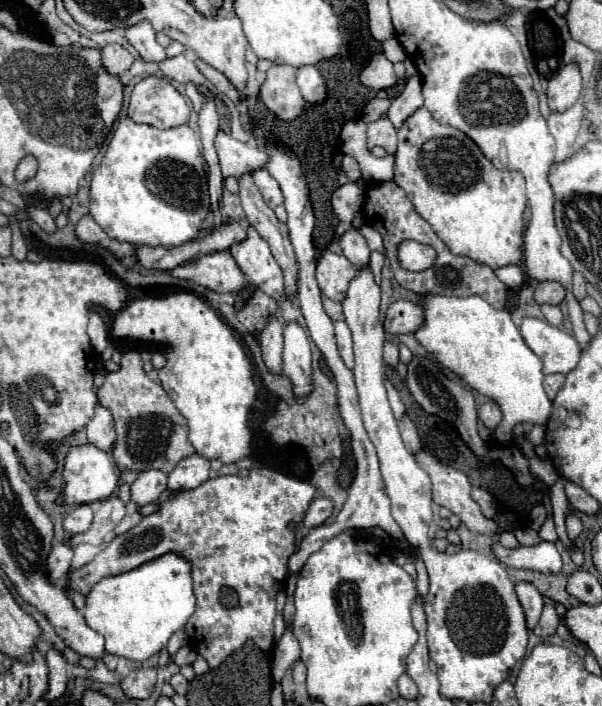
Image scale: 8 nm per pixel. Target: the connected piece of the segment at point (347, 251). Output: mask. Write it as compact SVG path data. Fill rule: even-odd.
M353 227L349 231L345 231L339 239L341 243L341 249L343 249L343 255L355 265L355 269L365 269L369 267L369 247L365 243L365 237Z

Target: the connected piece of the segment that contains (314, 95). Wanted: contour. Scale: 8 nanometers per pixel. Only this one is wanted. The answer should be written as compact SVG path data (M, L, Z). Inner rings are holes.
M313 65L299 67L299 73L297 73L297 85L299 85L299 89L301 89L305 101L311 103L311 105L323 101L325 95L327 95L325 79L321 77L321 73L319 73Z

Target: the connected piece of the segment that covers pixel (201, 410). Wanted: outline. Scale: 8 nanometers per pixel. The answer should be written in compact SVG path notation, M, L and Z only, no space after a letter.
M181 291L161 299L147 297L131 301L115 317L113 335L141 341L165 341L169 345L167 365L159 371L159 379L179 413L187 419L191 445L199 455L209 459L237 463L251 455L239 451L249 451L249 441L253 439L249 415L257 387L249 371L247 353L243 353L241 343L224 322L205 299Z

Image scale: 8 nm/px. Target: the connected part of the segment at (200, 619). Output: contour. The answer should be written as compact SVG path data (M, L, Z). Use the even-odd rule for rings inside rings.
M253 467L245 479L239 475L221 475L209 479L197 489L179 491L169 501L161 503L155 513L143 517L139 525L109 541L91 563L67 575L67 587L87 597L91 587L103 577L131 571L141 563L161 557L169 551L181 551L181 555L193 563L193 591L197 595L197 609L187 621L185 631L189 633L197 653L207 659L209 667L217 667L217 663L225 661L233 651L241 649L247 639L261 647L261 651L269 651L273 647L273 621L277 615L275 595L283 587L287 577L287 561L295 551L295 535L291 529L287 529L287 523L301 523L301 515L305 515L309 503L315 499L315 491L317 489L311 483L287 477L267 467ZM225 587L231 587L237 593L237 603L221 599Z

